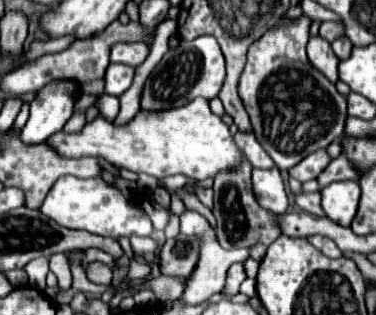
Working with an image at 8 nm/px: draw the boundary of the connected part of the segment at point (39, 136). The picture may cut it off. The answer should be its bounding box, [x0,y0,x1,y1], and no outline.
[20,80,76,146]

